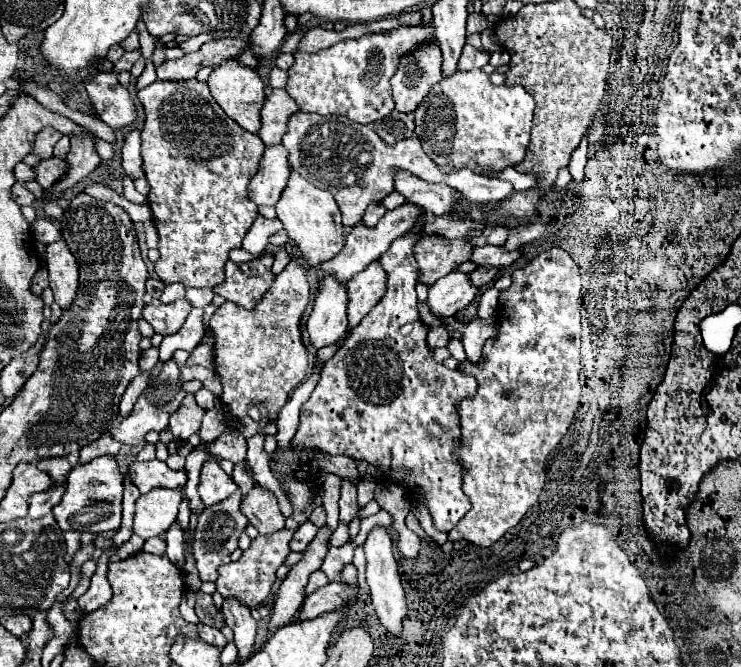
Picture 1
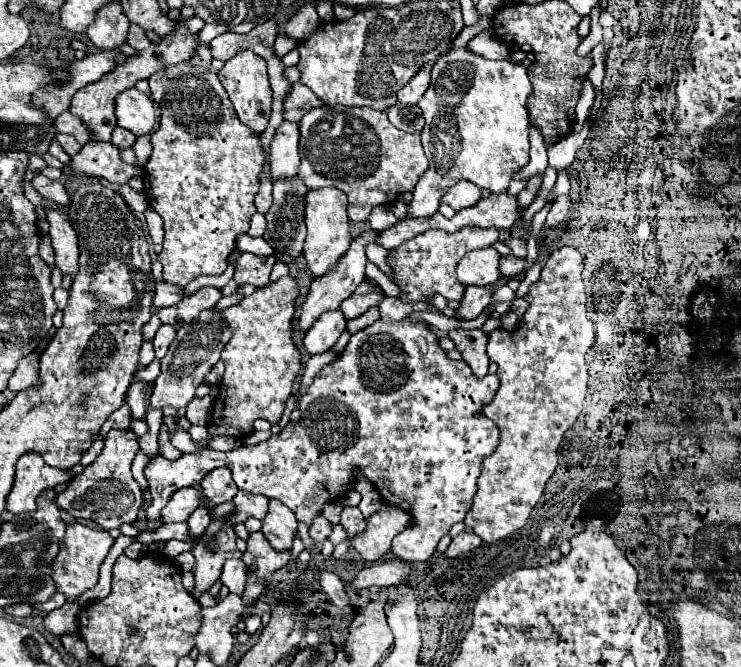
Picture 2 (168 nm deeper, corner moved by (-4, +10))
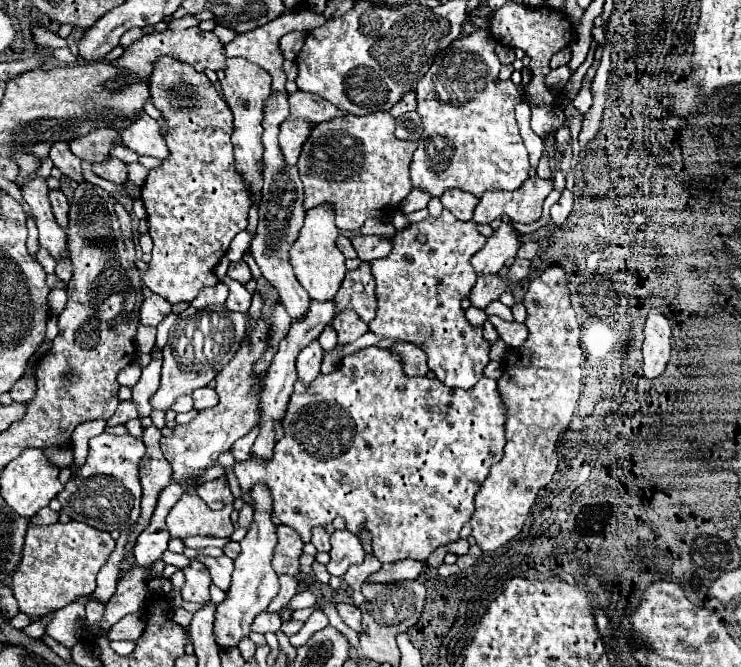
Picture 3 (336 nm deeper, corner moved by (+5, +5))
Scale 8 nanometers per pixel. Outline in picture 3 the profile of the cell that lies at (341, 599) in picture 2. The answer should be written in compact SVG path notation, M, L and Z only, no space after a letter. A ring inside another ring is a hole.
M339 602L339 604L335 604L335 608L337 608L341 620L343 620L347 626L351 626L355 632L361 630L361 626L359 626L361 612L359 612L357 606L351 606L351 604L345 604L345 602Z

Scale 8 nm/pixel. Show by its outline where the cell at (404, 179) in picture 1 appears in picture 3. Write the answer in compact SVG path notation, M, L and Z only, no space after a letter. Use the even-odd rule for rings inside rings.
M447 190L441 196L441 204L443 208L447 208L453 216L457 216L459 220L471 220L473 216L473 208L477 206L477 198L473 194L467 194L465 190Z

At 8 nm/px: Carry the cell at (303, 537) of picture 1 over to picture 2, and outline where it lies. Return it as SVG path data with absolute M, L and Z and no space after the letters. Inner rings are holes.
M320 515L320 517L316 517L314 519L314 523L312 523L312 527L310 527L310 537L314 539L314 541L326 541L328 537L330 537L330 533L332 533L332 525Z

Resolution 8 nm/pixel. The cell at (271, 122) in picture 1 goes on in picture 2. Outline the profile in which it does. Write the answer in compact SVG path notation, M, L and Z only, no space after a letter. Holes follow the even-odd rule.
M294 83L294 89L284 101L284 119L286 121L300 121L304 113L308 113L314 107L324 107L324 103L302 83Z

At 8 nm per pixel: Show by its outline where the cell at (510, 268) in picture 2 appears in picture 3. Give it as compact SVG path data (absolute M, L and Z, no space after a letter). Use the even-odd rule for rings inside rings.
M515 258L515 262L513 262L513 266L509 268L509 280L515 280L515 282L519 282L519 280L523 280L527 274L529 274L529 260L523 260L523 258Z

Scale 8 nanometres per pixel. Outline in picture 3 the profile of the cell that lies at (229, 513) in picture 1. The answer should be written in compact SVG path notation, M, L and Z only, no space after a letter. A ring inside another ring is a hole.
M191 560L187 568L183 568L185 586L181 588L181 596L185 602L209 602L209 570L199 560Z

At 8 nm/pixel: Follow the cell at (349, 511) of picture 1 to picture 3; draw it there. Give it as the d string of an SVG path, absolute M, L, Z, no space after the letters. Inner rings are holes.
M345 528L345 530L335 530L331 534L331 552L329 554L331 554L331 562L327 564L329 574L343 576L351 564L363 562L365 550L361 546L361 540Z

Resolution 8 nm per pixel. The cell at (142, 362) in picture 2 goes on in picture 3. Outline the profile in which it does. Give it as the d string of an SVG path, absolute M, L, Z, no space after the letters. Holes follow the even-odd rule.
M131 362L131 364L127 364L127 366L119 372L117 380L119 380L119 384L123 384L123 386L133 386L133 384L139 380L139 376L141 376L141 366L139 366L137 362Z

